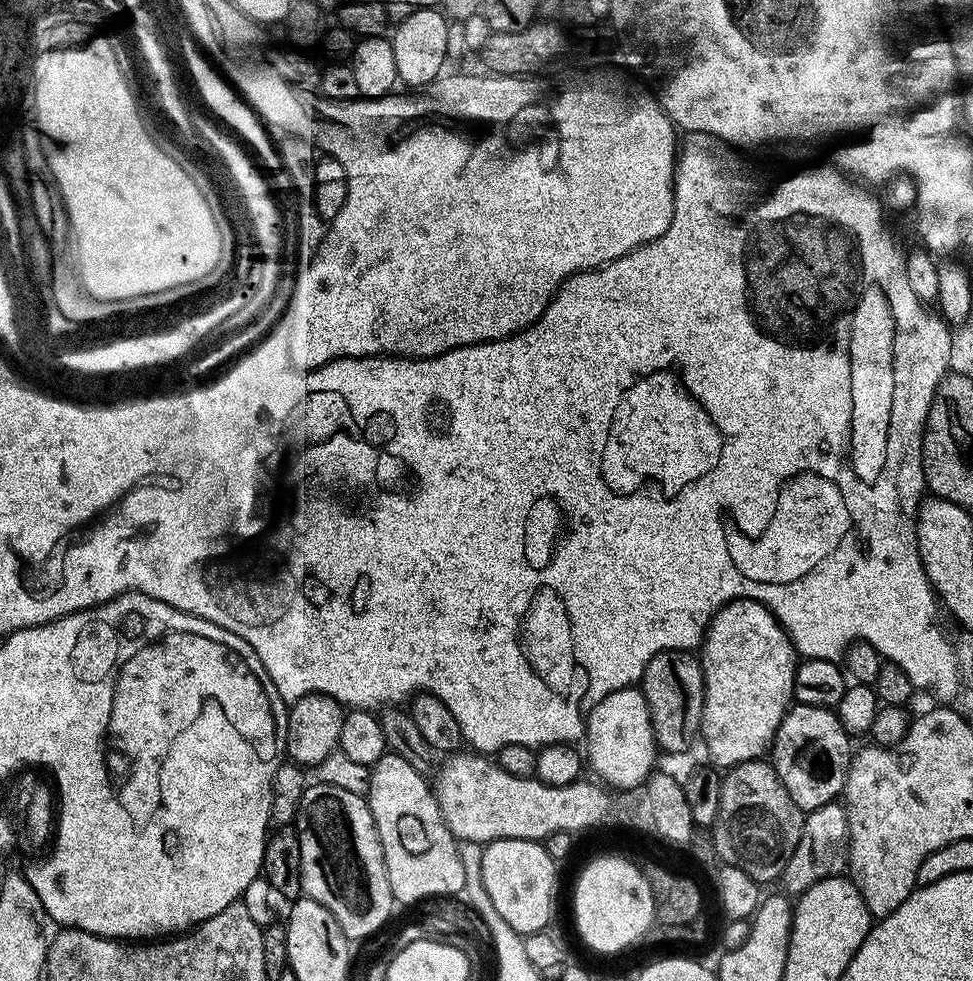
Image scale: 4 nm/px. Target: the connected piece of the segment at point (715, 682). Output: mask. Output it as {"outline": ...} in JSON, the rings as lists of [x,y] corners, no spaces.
{"outline":[[[732,600],[730,603],[719,608],[716,617],[708,624],[708,632],[704,636],[704,642],[698,652],[700,665],[704,668],[704,727],[702,729],[702,744],[708,747],[708,752],[723,766],[735,766],[746,762],[747,760],[761,759],[769,751],[770,745],[776,739],[776,731],[782,722],[784,713],[788,711],[793,703],[794,697],[792,687],[796,681],[796,665],[798,663],[798,653],[792,647],[792,639],[784,631],[775,614],[771,612],[764,604],[760,604],[757,600]]]}

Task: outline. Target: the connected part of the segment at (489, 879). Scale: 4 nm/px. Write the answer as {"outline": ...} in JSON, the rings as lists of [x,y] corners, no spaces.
{"outline":[[[494,840],[483,845],[483,849],[482,886],[486,886],[486,894],[490,894],[494,910],[498,910],[502,918],[506,918],[506,922],[515,932],[529,934],[545,931],[552,920],[552,907],[556,904],[557,861],[552,860],[543,843],[535,840]]]}

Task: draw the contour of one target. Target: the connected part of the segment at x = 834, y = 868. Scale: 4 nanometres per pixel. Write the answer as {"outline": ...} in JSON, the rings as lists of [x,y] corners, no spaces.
{"outline":[[[832,801],[805,815],[802,837],[798,840],[794,854],[790,856],[778,881],[779,888],[790,898],[799,897],[812,885],[827,877],[841,875],[847,867],[848,814],[847,809]]]}

